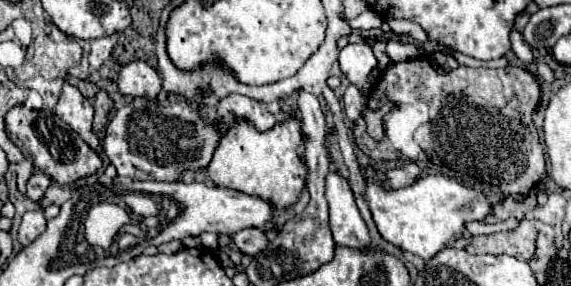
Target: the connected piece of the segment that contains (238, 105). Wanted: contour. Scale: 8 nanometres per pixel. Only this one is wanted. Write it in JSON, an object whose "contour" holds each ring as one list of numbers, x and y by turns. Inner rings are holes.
{"contour":[[228,95,226,99,222,99,218,103,218,115,224,119,222,123,226,127,232,125,238,119,244,119,244,121,250,121,260,131,272,129,278,121,284,121,286,119,286,113,272,115,266,109,264,103,252,101,252,99,244,97,244,95]]}

